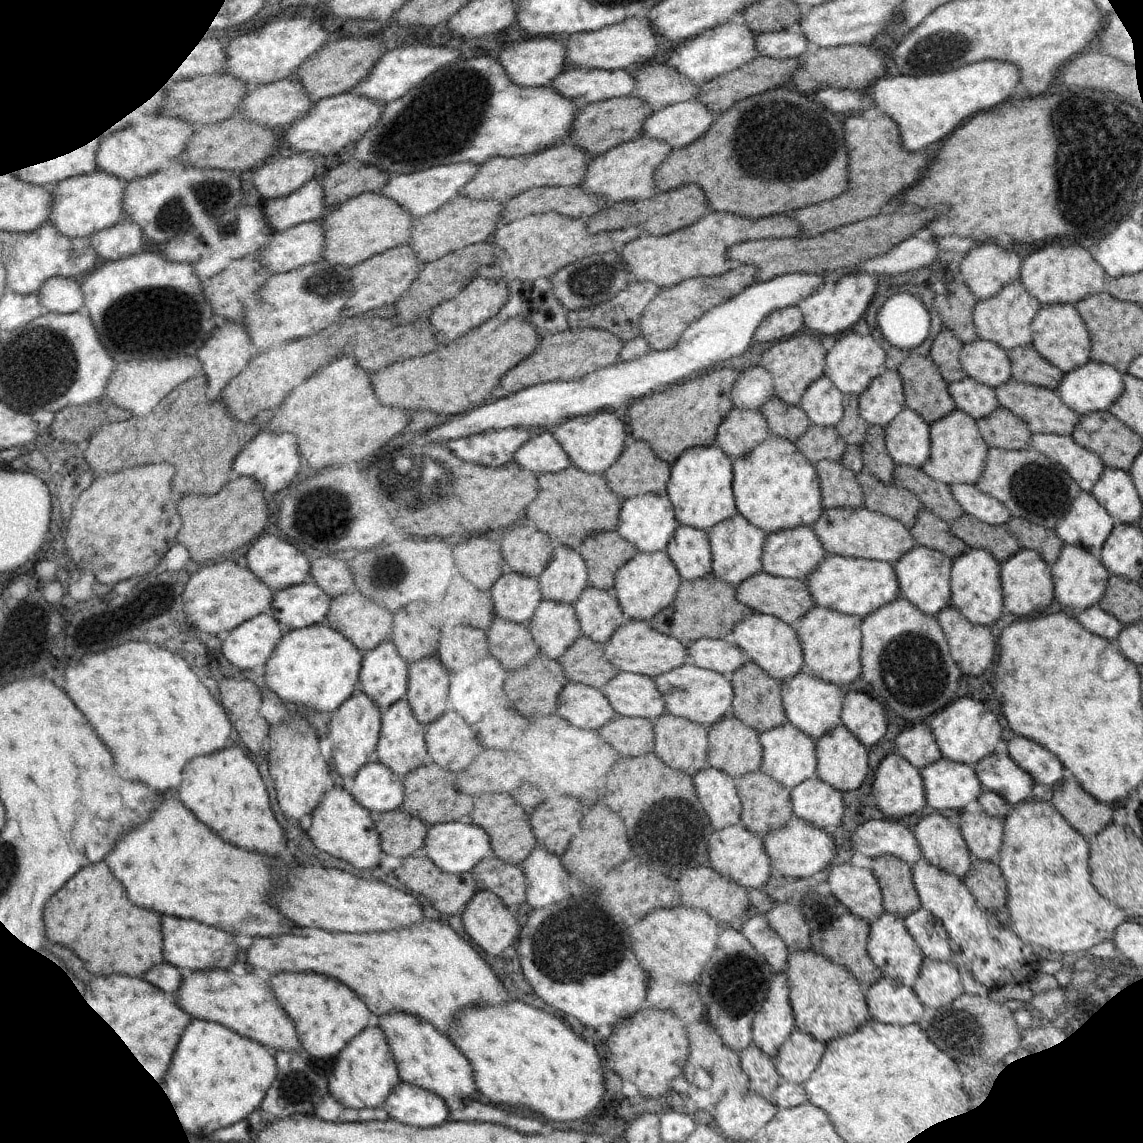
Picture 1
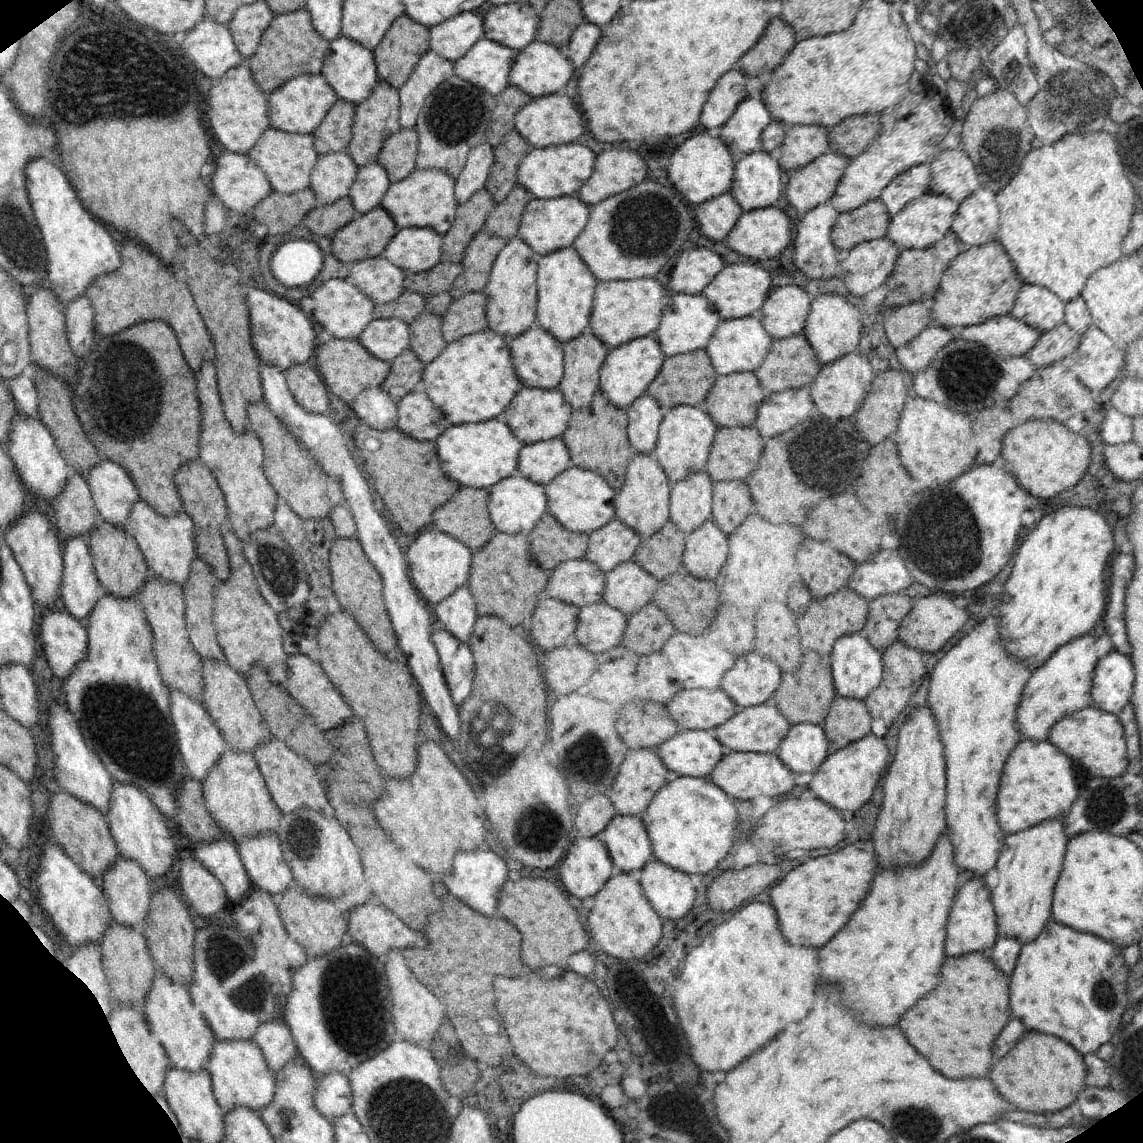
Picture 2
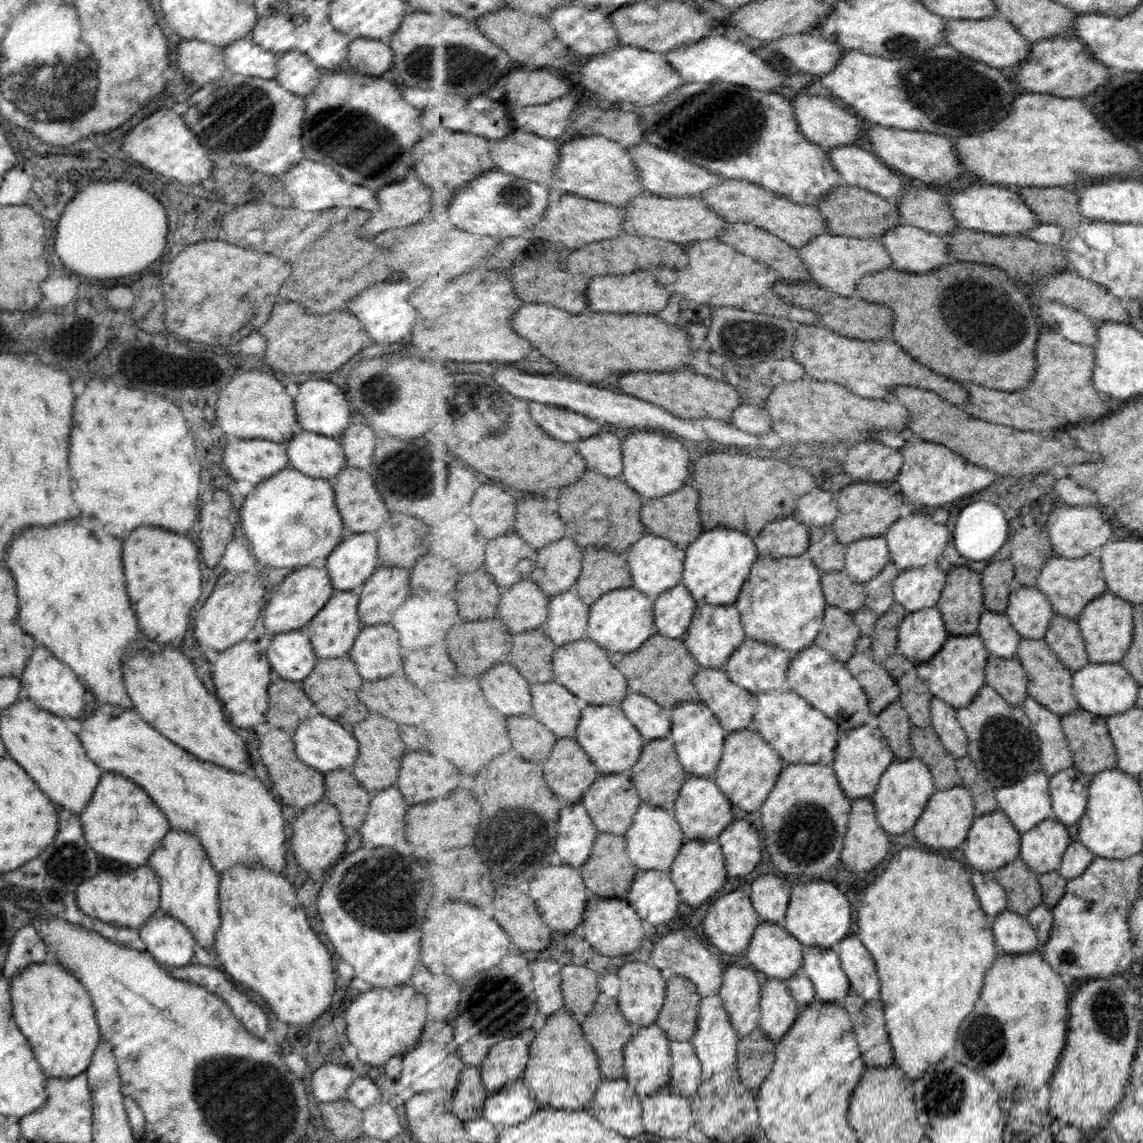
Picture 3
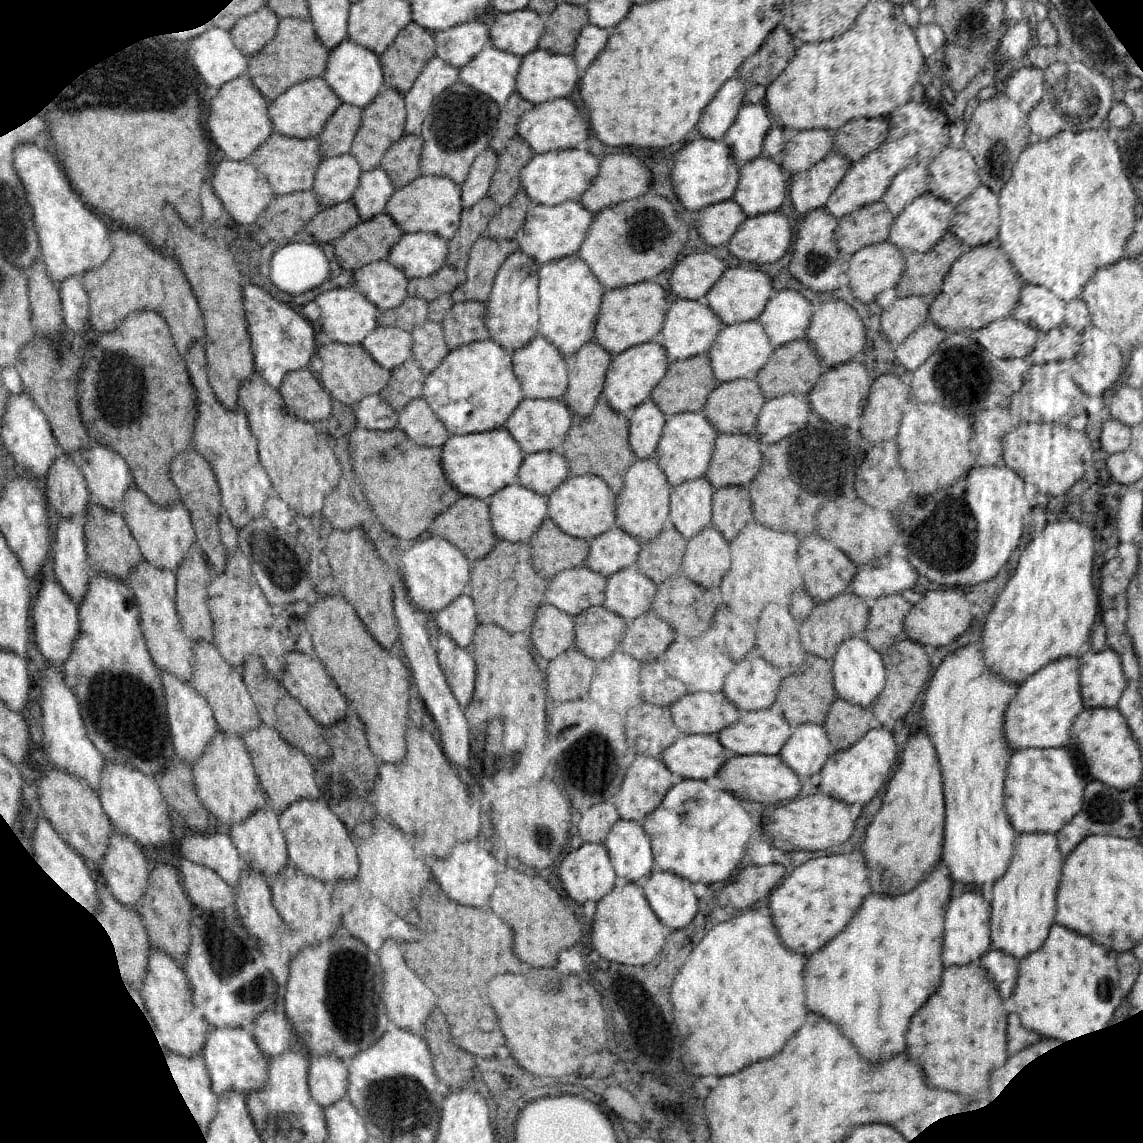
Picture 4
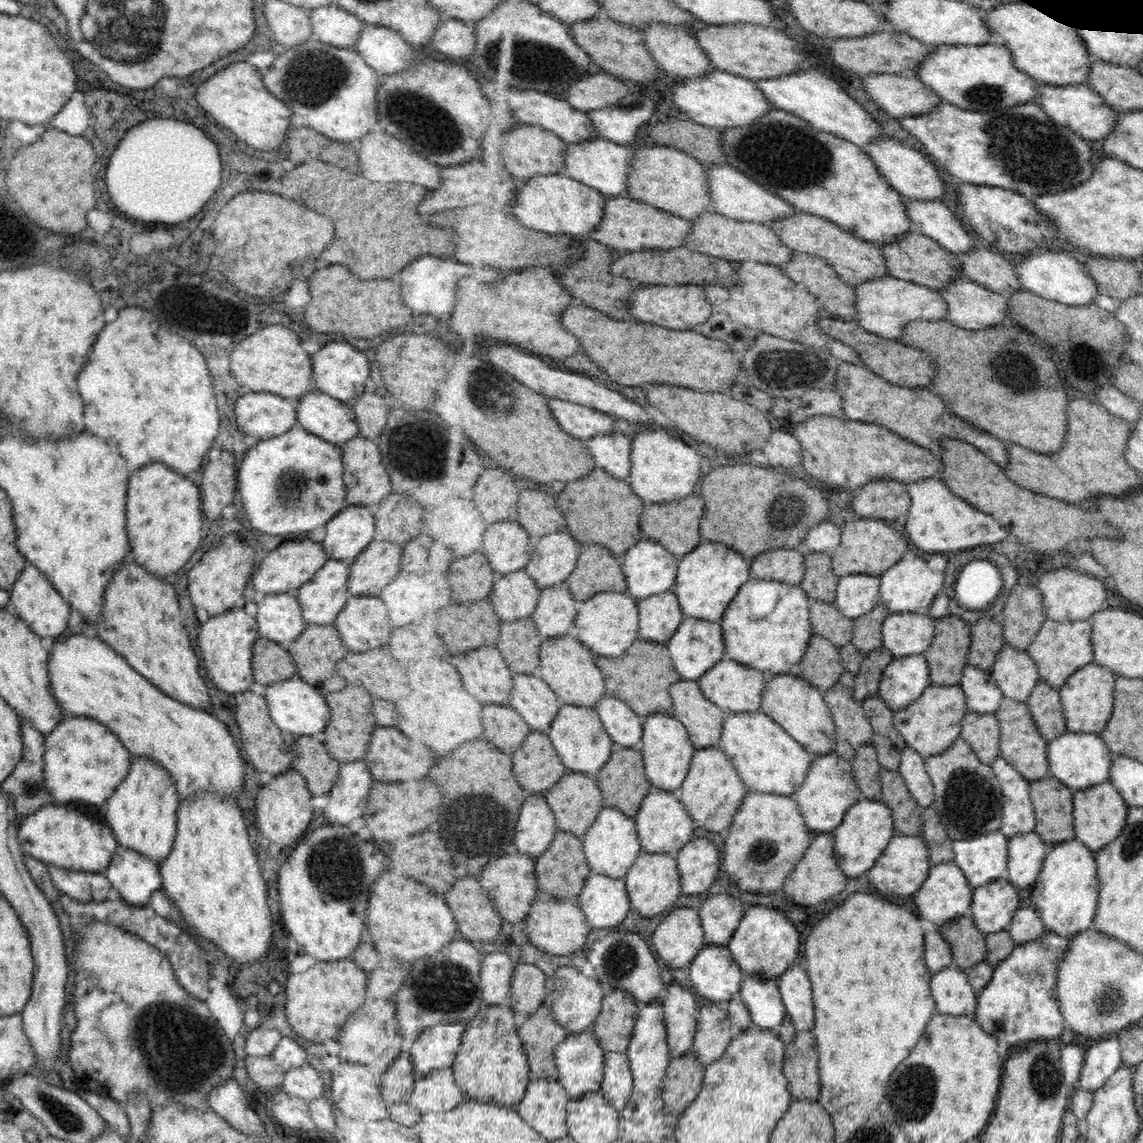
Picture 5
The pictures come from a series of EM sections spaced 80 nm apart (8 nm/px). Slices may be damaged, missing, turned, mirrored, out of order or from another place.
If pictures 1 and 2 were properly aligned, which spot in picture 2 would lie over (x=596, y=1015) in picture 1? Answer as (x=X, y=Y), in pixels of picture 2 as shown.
(x=1012, y=511)

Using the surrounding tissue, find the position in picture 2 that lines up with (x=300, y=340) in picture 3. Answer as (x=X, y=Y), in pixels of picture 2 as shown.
(x=544, y=927)

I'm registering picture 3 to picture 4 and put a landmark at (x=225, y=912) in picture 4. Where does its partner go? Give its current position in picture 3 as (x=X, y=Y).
(x=502, y=91)

